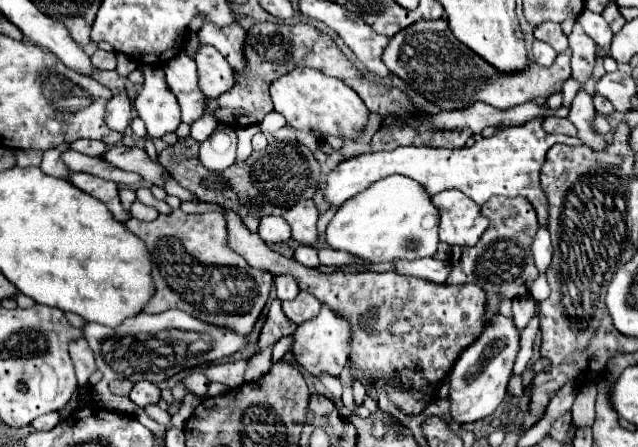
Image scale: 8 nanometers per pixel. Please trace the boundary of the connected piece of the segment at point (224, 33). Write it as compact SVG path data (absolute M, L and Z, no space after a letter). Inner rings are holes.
M206 22L198 30L200 42L216 46L216 50L220 50L220 54L224 54L224 58L230 62L230 66L234 70L244 68L244 64L242 64L244 62L244 56L242 56L244 34L246 34L246 30L238 22L232 22L228 26L216 26L212 22Z

